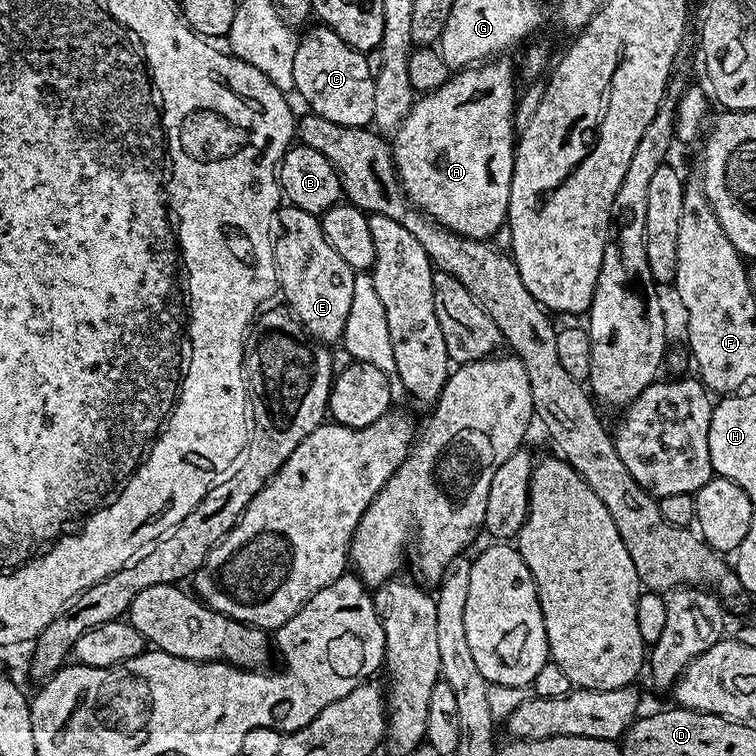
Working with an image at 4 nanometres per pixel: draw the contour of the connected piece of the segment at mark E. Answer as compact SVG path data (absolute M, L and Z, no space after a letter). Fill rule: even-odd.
M284 206L278 212L278 235L274 240L276 253L276 283L279 295L284 295L283 303L287 311L296 317L296 321L308 331L313 340L320 341L325 346L339 341L346 330L346 318L350 318L350 302L354 302L354 278L357 273L352 271L342 257L326 242L322 234L319 215L307 212L301 208Z

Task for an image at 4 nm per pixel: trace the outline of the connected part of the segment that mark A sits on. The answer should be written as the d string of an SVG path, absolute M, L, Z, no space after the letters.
M493 58L479 66L464 66L453 71L448 80L442 86L438 86L432 92L425 92L413 103L412 108L406 114L399 128L395 129L391 137L390 147L392 150L392 161L396 163L396 172L400 175L400 185L404 188L404 195L424 213L446 226L459 236L469 236L472 240L487 241L496 231L505 227L508 219L508 203L510 202L510 182L514 174L514 158L516 157L517 133L512 133L512 119L516 116L516 92L518 93L518 76L514 71L514 64L508 58Z

